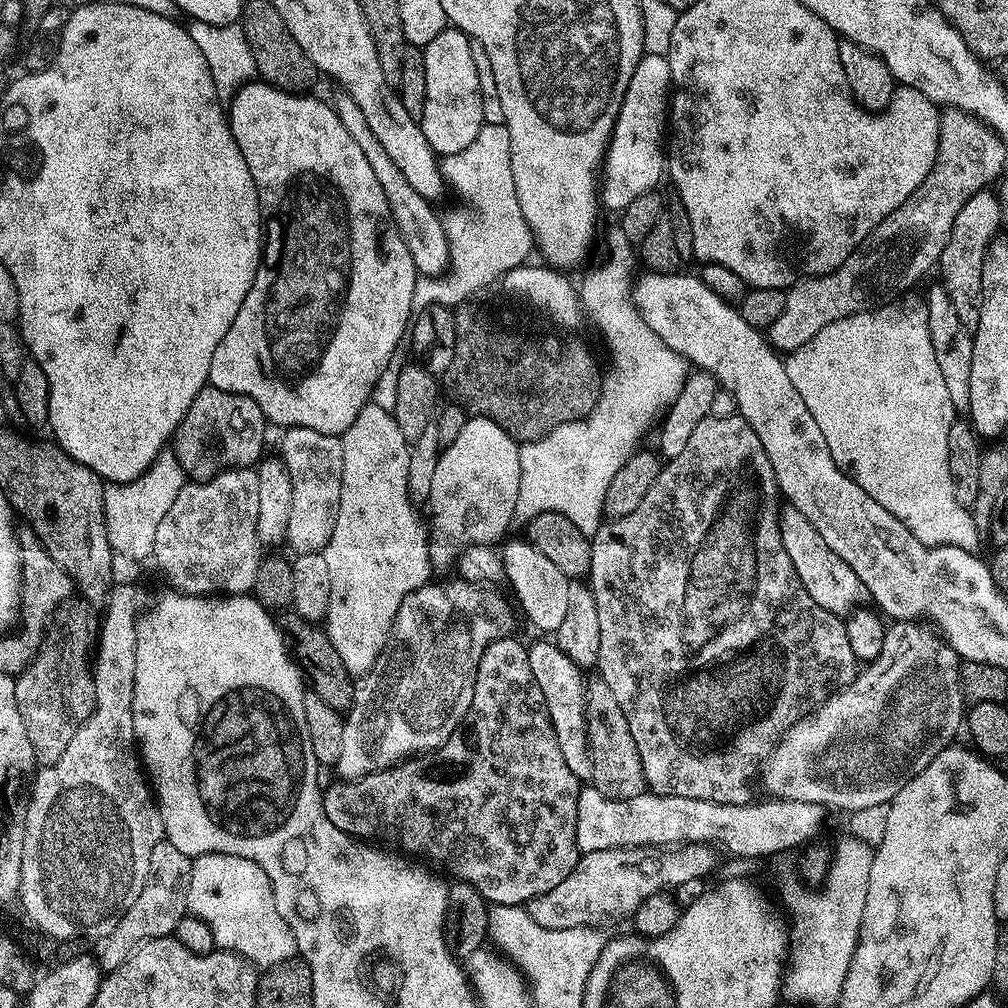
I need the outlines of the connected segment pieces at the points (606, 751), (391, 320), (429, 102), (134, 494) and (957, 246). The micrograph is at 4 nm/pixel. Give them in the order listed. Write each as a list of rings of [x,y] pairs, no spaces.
[[[599,678],[589,679],[586,684],[584,717],[588,731],[588,749],[592,755],[591,787],[596,788],[606,798],[625,800],[640,796],[646,791],[642,760],[638,758],[638,746],[634,746],[634,738],[630,734],[630,726],[626,726],[626,714],[616,708],[614,694],[610,694],[610,686]]]
[[[247,82],[235,89],[231,97],[232,108],[227,109],[228,124],[232,127],[234,142],[238,142],[238,150],[242,150],[242,158],[246,158],[246,166],[250,166],[250,174],[254,178],[254,186],[258,190],[260,211],[262,213],[262,255],[258,274],[250,286],[250,294],[242,302],[242,310],[234,314],[234,322],[230,322],[230,330],[226,330],[226,338],[218,342],[218,350],[214,350],[214,358],[210,358],[210,374],[208,384],[218,390],[226,390],[234,394],[242,394],[254,402],[262,410],[265,421],[269,425],[281,424],[281,429],[309,428],[322,434],[343,437],[344,431],[358,418],[362,406],[373,399],[372,391],[380,380],[380,375],[388,368],[392,355],[396,352],[396,343],[405,339],[414,316],[412,299],[416,296],[416,280],[418,273],[414,266],[414,258],[410,258],[410,250],[406,250],[406,242],[390,214],[390,206],[386,202],[386,194],[382,194],[382,186],[378,186],[378,178],[370,162],[366,162],[366,154],[362,154],[362,146],[354,142],[352,129],[336,117],[336,112],[324,100],[315,100],[312,94],[284,92],[272,84],[263,82]]]
[[[460,29],[443,30],[424,49],[426,62],[426,106],[419,126],[436,155],[445,157],[462,150],[474,142],[484,124],[478,60],[472,52],[471,39]]]
[[[165,450],[158,454],[156,461],[137,480],[105,487],[106,530],[112,551],[117,557],[129,556],[132,560],[144,560],[152,556],[154,534],[158,534],[158,526],[162,526],[166,510],[174,506],[174,498],[178,498],[178,490],[182,490],[185,483],[186,477],[175,451]]]
[[[995,191],[976,192],[958,210],[958,218],[954,218],[954,226],[950,230],[950,238],[940,255],[938,265],[939,279],[944,285],[946,294],[950,294],[950,302],[954,302],[954,314],[962,318],[962,326],[975,329],[982,306],[982,262],[986,258],[986,250],[992,241],[997,239],[1000,228],[1000,197]]]

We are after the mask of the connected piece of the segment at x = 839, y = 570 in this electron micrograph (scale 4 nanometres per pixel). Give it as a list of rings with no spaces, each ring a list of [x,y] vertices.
[[[785,503],[780,508],[780,533],[782,534],[782,546],[786,546],[786,554],[790,554],[790,562],[794,562],[794,570],[810,598],[822,606],[822,610],[830,610],[837,614],[844,614],[853,606],[860,606],[869,599],[866,586],[861,582],[854,570],[822,542],[822,537],[814,526],[810,526],[810,521],[806,519],[806,514],[801,514],[794,505]]]

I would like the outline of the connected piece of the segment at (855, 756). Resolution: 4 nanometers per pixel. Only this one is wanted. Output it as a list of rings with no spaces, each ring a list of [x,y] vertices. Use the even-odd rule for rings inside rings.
[[[915,620],[889,627],[876,660],[851,684],[833,692],[815,711],[797,720],[780,737],[780,743],[762,765],[764,788],[768,791],[765,793],[772,798],[823,804],[825,809],[841,808],[844,812],[864,812],[879,804],[887,805],[913,774],[921,772],[962,732],[966,701],[959,685],[961,663],[935,627]]]

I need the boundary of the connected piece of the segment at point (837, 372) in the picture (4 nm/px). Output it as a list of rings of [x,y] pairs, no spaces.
[[[855,312],[833,324],[822,326],[810,342],[784,360],[786,374],[818,422],[822,438],[843,472],[847,472],[866,494],[874,498],[894,518],[898,518],[918,538],[918,542],[938,546],[958,546],[967,552],[979,549],[982,532],[968,520],[967,511],[952,499],[952,479],[948,461],[948,425],[954,409],[946,402],[942,370],[934,358],[928,316],[904,316],[904,320],[872,320],[869,312]]]

